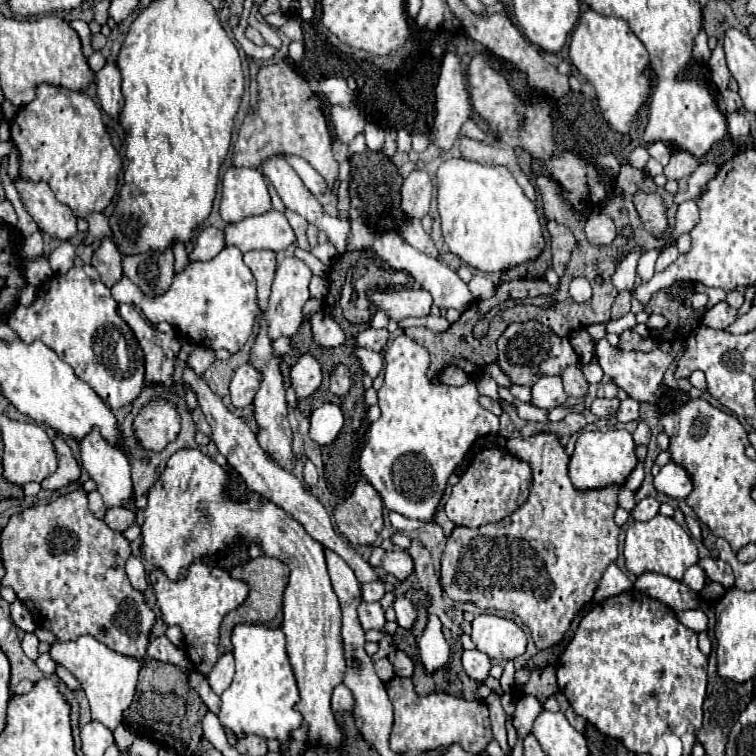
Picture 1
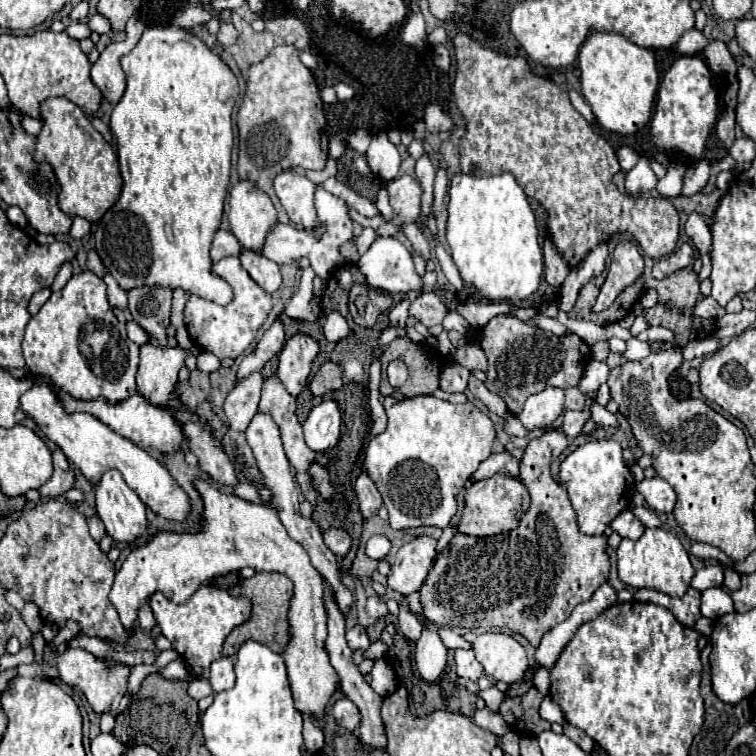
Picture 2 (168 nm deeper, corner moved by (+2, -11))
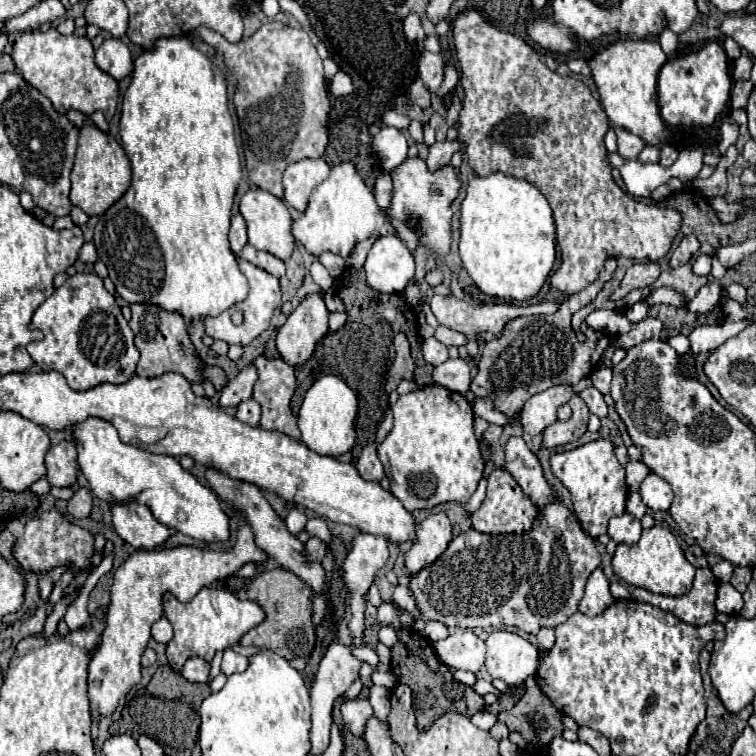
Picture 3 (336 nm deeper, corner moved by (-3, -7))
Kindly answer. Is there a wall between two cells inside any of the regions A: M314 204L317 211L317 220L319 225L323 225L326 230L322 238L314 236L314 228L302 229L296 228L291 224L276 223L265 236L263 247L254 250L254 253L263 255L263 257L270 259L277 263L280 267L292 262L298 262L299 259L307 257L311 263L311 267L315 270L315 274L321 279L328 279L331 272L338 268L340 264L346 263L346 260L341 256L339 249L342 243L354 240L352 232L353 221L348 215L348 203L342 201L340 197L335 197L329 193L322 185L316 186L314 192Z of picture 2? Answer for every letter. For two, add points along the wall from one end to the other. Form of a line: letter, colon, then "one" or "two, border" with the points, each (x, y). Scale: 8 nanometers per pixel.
A: one

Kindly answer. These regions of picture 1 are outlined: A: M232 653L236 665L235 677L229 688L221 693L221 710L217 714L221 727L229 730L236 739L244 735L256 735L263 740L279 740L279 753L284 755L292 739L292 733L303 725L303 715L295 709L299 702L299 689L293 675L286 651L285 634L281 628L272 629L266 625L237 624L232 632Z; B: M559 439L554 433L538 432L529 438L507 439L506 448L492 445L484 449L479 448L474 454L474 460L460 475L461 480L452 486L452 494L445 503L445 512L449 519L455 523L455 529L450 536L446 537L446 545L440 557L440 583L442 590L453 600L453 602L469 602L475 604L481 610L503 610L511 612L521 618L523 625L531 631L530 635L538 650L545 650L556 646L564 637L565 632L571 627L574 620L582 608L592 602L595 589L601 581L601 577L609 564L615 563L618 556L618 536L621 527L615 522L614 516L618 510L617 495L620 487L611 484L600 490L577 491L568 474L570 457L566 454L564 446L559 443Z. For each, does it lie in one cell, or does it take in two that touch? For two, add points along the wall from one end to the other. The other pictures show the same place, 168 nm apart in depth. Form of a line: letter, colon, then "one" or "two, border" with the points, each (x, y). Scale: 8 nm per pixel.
A: one
B: two, border (505, 448), (530, 467), (531, 483), (525, 501), (498, 521), (477, 527), (456, 526)

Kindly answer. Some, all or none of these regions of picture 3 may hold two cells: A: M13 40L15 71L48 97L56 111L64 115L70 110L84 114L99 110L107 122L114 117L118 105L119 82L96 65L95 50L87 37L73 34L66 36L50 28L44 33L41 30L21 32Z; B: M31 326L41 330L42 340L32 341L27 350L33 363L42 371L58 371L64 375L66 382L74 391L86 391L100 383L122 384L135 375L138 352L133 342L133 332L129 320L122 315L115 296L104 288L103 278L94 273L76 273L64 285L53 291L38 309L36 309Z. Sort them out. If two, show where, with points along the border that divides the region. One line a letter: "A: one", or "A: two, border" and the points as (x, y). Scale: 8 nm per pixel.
A: one
B: one

